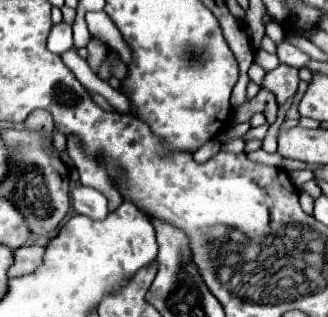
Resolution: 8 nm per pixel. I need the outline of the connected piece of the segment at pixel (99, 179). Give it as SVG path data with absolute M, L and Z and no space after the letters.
M69 137L69 139L67 139L67 153L69 153L73 165L75 165L77 171L79 171L81 185L93 187L93 189L97 189L97 191L103 191L103 195L109 199L109 211L115 211L115 209L123 203L123 197L121 197L121 193L109 183L109 177L107 177L105 169L99 167L93 159L89 159L89 157L81 151L77 137Z

